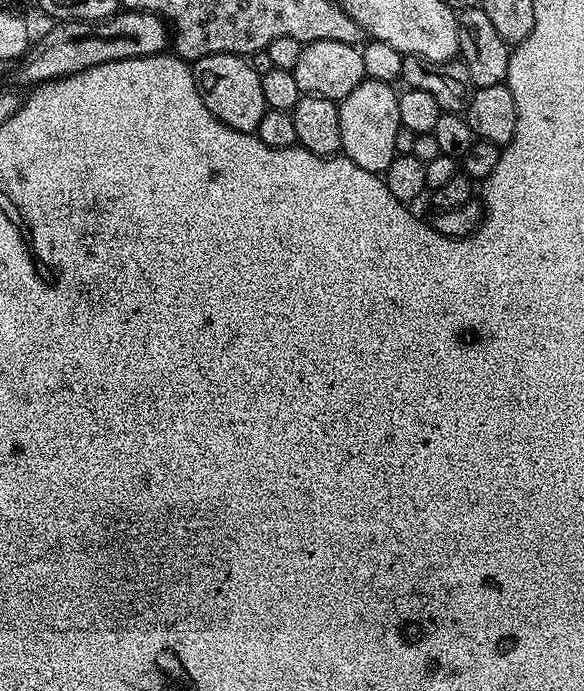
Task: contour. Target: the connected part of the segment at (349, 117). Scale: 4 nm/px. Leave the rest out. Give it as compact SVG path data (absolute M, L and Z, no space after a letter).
M365 78L339 105L343 155L354 162L354 166L362 166L362 170L383 174L398 155L396 139L402 135L397 89L386 82Z

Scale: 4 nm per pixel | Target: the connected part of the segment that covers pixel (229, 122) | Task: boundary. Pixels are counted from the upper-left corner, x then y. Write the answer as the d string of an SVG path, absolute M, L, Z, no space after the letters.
M219 52L206 54L206 58L198 58L191 69L196 94L202 98L204 110L220 119L225 128L255 133L266 111L266 105L262 96L261 77L253 70L251 63L245 57Z

